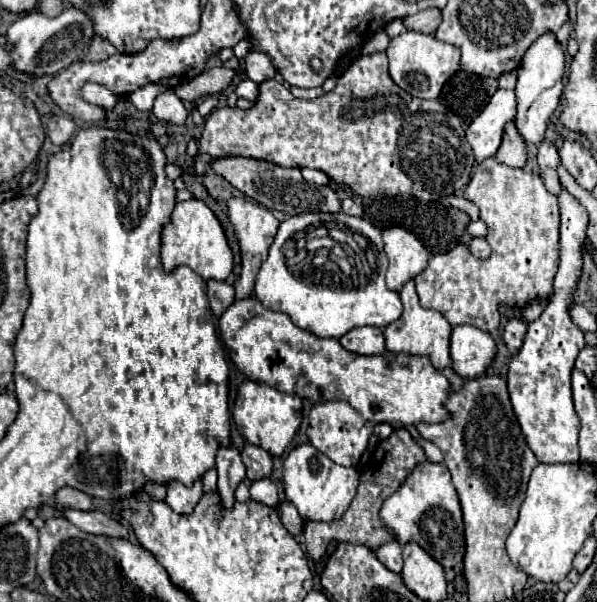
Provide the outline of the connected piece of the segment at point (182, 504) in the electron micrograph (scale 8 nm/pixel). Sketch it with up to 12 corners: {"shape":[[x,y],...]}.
{"shape":[[173,480],[165,502],[177,514],[189,514],[203,494],[203,482],[193,486]]}

